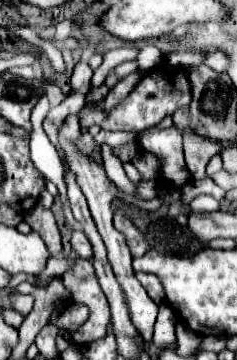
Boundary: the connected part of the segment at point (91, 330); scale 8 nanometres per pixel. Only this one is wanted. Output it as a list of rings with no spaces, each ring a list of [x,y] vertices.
[[[77,258],[73,268],[63,274],[63,284],[71,294],[73,302],[89,306],[89,320],[75,332],[71,332],[77,344],[87,344],[105,336],[105,326],[110,320],[107,296],[95,280],[95,268],[90,260]]]

